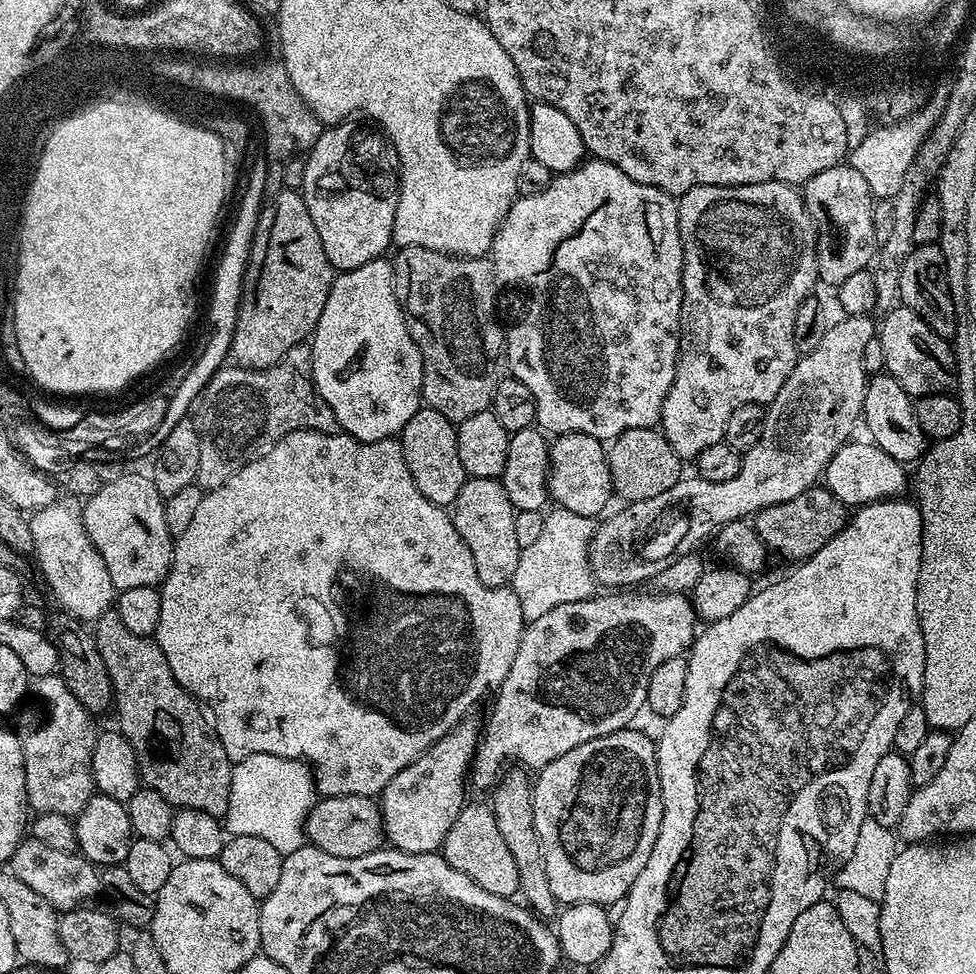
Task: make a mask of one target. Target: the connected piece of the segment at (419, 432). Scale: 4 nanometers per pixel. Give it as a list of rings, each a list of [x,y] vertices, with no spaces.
[[[421,406],[414,418],[410,418],[410,422],[406,422],[406,426],[398,433],[398,439],[410,470],[410,478],[414,478],[420,493],[430,502],[451,506],[466,479],[462,458],[458,458],[456,424],[438,414],[438,410]]]

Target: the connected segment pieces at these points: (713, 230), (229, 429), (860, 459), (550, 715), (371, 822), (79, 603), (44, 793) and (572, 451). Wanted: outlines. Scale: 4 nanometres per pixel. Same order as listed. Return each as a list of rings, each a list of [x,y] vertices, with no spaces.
[[[758,182],[757,184],[739,184],[738,186],[694,186],[679,197],[680,237],[684,251],[684,269],[680,281],[684,287],[683,323],[686,325],[686,343],[680,350],[680,361],[676,363],[674,382],[662,402],[658,428],[663,433],[666,442],[673,447],[684,462],[695,461],[706,446],[721,443],[724,438],[727,422],[736,408],[747,404],[767,406],[782,390],[786,378],[790,378],[790,370],[794,370],[798,359],[796,343],[794,342],[794,322],[798,318],[798,306],[813,295],[812,292],[820,280],[818,258],[816,257],[816,223],[806,210],[804,198],[799,187],[782,182]]]
[[[308,342],[286,350],[283,358],[269,368],[225,366],[218,369],[199,394],[194,419],[202,452],[196,484],[205,490],[222,486],[242,466],[286,438],[286,434],[298,430],[333,434],[341,431],[334,410],[326,406],[312,380],[312,346]]]
[[[849,442],[830,458],[830,462],[824,467],[822,477],[823,487],[827,488],[834,498],[838,498],[845,506],[863,506],[873,504],[875,500],[890,500],[901,495],[904,487],[909,487],[910,476],[906,473],[905,465],[898,463],[886,450],[882,450],[876,444],[863,442],[855,444]]]
[[[632,590],[604,594],[608,596],[593,594],[586,600],[556,606],[525,627],[518,642],[518,654],[514,654],[514,663],[510,665],[510,674],[506,674],[500,684],[494,696],[496,705],[488,721],[482,724],[480,741],[476,743],[470,765],[471,787],[473,784],[476,788],[491,790],[501,779],[505,766],[542,769],[554,762],[554,758],[562,758],[566,750],[574,750],[574,746],[582,746],[582,742],[590,742],[594,738],[614,734],[635,721],[632,719],[639,714],[640,708],[642,712],[648,702],[650,674],[654,674],[666,658],[684,656],[691,649],[698,632],[696,611],[692,609],[687,595],[651,591],[640,592],[637,596]]]
[[[326,796],[317,799],[308,811],[308,820],[304,824],[307,843],[318,850],[326,850],[326,854],[334,854],[334,858],[362,858],[362,854],[379,852],[385,843],[384,819],[380,813],[379,803],[371,796]]]
[[[61,495],[54,503],[31,513],[28,525],[32,535],[32,551],[40,563],[40,572],[56,595],[61,609],[81,622],[94,622],[113,607],[118,589],[112,585],[110,570],[102,562],[102,554],[90,542],[84,525],[84,509],[75,495]]]
[[[60,675],[41,676],[35,681],[30,692],[31,700],[27,705],[28,713],[20,720],[18,735],[22,746],[22,758],[26,770],[26,794],[28,807],[33,813],[53,812],[63,816],[75,817],[90,802],[94,794],[92,782],[92,755],[98,735],[97,729],[92,729],[93,717],[84,709],[82,702],[70,694],[70,686]]]
[[[566,434],[556,436],[550,444],[550,466],[548,467],[548,495],[559,507],[573,511],[576,514],[598,517],[600,511],[614,500],[612,476],[608,465],[608,453],[605,445],[599,440],[590,438],[590,434]]]

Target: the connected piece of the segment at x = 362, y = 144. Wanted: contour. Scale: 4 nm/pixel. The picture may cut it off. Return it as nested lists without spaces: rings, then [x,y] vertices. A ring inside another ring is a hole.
[[[349,118],[341,120],[339,124],[325,127],[318,142],[314,142],[304,160],[302,195],[306,202],[306,210],[310,210],[310,218],[314,218],[318,238],[322,238],[322,250],[326,250],[326,258],[337,273],[366,266],[366,262],[381,259],[385,255],[384,251],[392,244],[394,218],[400,193],[400,169],[396,151],[388,143],[387,136],[367,123],[364,125],[355,124],[356,122],[355,119]]]

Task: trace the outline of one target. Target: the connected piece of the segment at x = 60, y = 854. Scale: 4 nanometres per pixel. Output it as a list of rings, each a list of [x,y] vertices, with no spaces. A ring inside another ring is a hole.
[[[31,838],[20,841],[18,850],[14,850],[10,861],[10,871],[18,874],[26,886],[30,886],[50,906],[61,913],[69,912],[72,908],[83,908],[100,892],[100,874],[97,865],[91,864],[81,856],[79,851],[67,852],[66,850],[53,850],[42,842]]]

